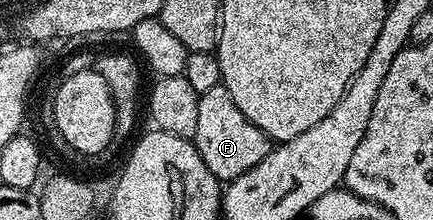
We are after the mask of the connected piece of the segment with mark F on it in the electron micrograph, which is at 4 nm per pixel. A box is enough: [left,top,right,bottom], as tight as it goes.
[192,85,272,181]

